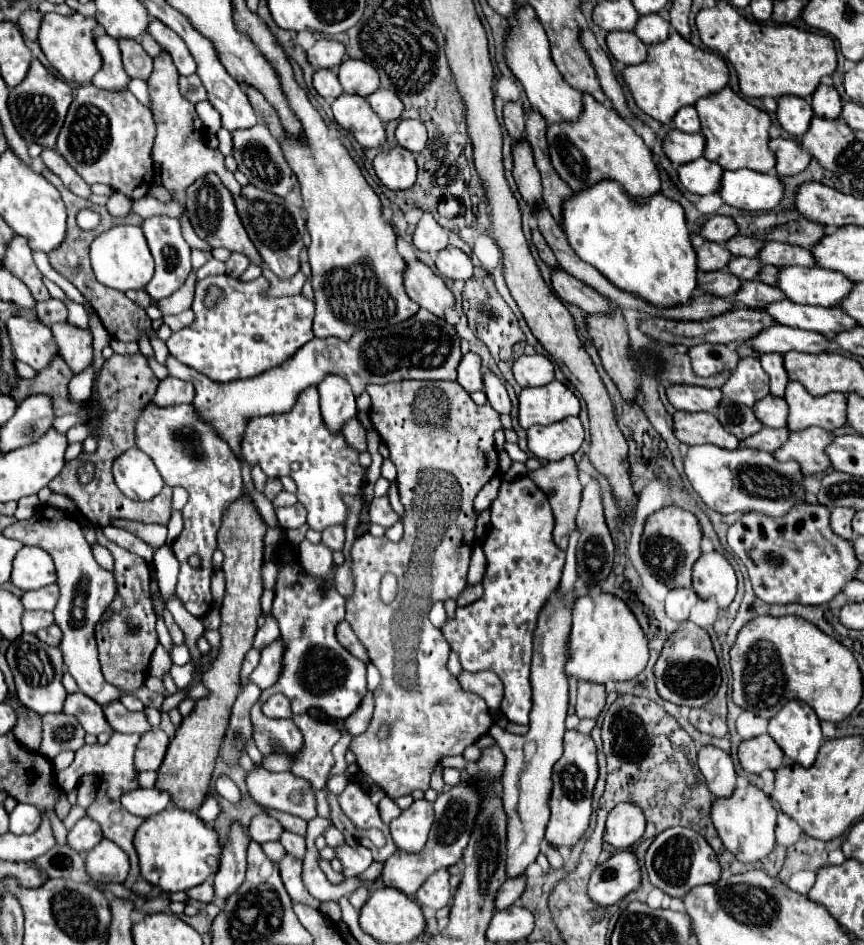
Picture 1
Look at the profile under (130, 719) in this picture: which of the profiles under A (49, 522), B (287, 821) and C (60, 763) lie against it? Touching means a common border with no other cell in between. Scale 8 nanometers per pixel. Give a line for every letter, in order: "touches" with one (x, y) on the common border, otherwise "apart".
A: touches (110, 702)
B: apart
C: apart

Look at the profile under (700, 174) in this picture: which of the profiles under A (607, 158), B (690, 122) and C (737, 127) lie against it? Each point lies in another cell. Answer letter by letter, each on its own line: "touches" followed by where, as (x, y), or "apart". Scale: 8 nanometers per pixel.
A: apart
B: apart
C: touches (713, 162)

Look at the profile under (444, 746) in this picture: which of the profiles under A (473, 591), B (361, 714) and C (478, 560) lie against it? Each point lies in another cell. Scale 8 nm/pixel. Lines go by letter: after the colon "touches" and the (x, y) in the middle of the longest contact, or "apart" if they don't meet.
A: touches (461, 591)
B: touches (371, 717)
C: touches (469, 562)

